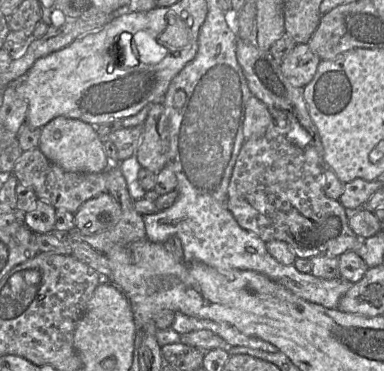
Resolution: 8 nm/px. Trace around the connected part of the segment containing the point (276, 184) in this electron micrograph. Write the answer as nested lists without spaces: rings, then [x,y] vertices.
[[[272,118],[272,122],[266,133],[260,138],[251,138],[244,141],[242,148],[237,156],[233,172],[230,178],[227,191],[227,207],[232,213],[240,227],[258,235],[264,242],[279,240],[287,243],[294,252],[296,258],[310,259],[312,257],[339,257],[345,252],[354,251],[358,247],[361,239],[352,231],[348,224],[348,210],[346,210],[339,200],[328,198],[323,191],[324,177],[323,172],[327,168],[323,162],[322,155],[317,152],[312,144],[300,147],[287,137],[288,127],[279,126]]]

